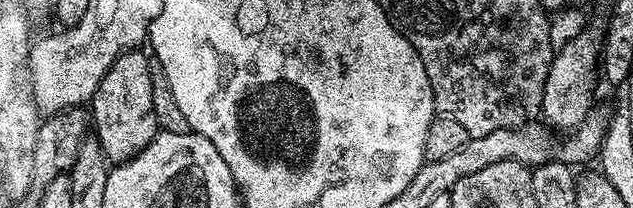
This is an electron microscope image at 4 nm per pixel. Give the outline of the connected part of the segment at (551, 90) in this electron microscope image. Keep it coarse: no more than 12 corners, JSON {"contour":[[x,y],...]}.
{"contour":[[602,32],[555,49],[540,103],[549,129],[593,111]]}

